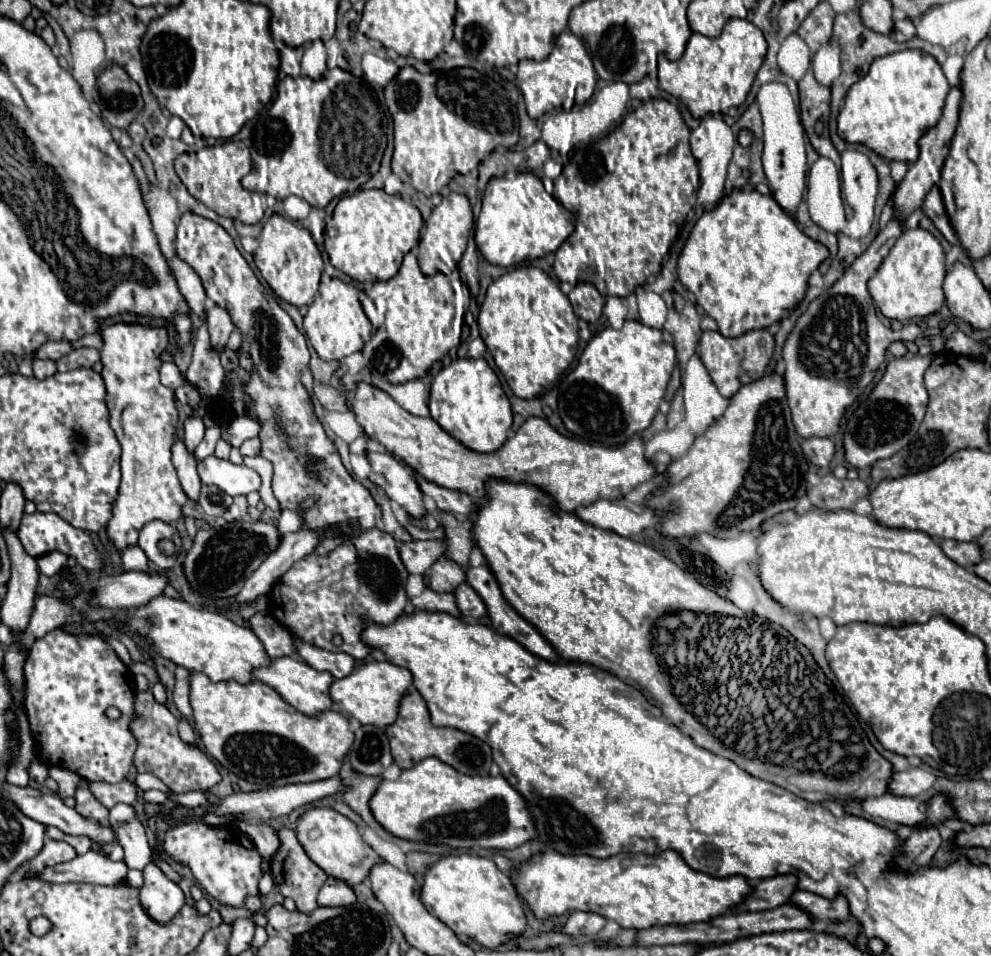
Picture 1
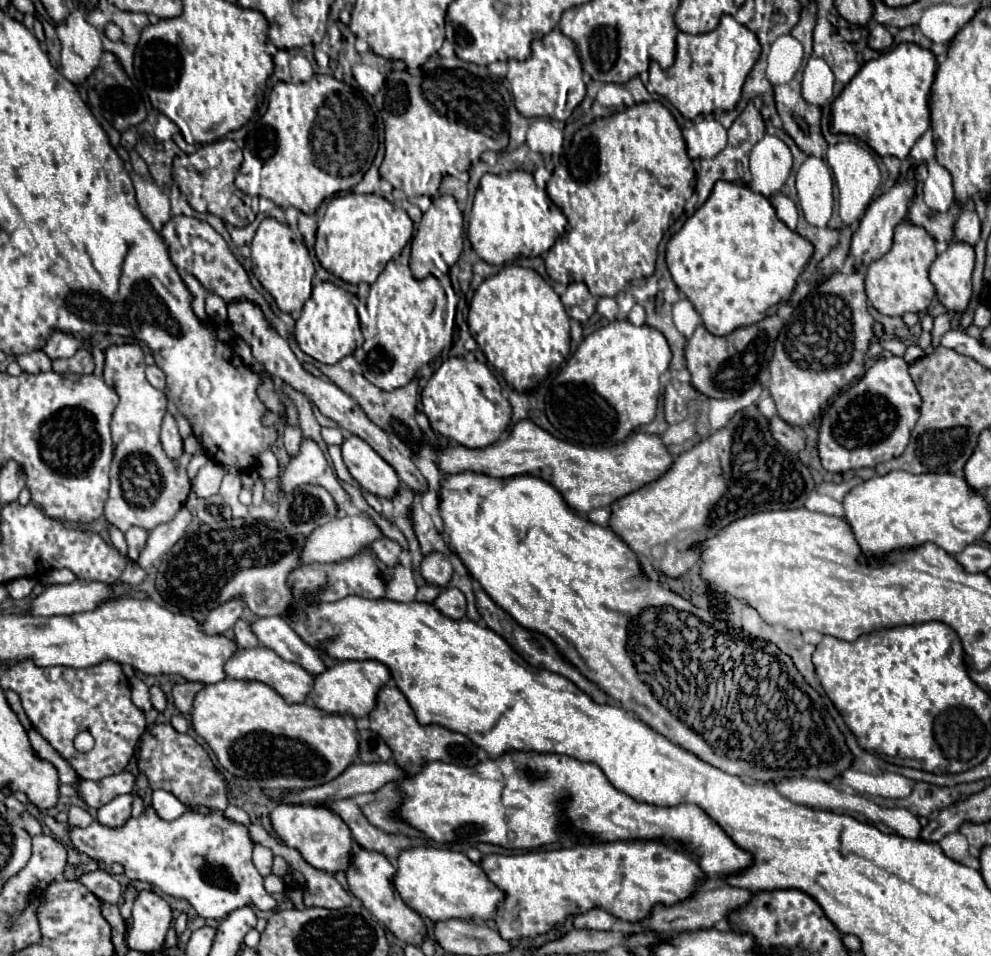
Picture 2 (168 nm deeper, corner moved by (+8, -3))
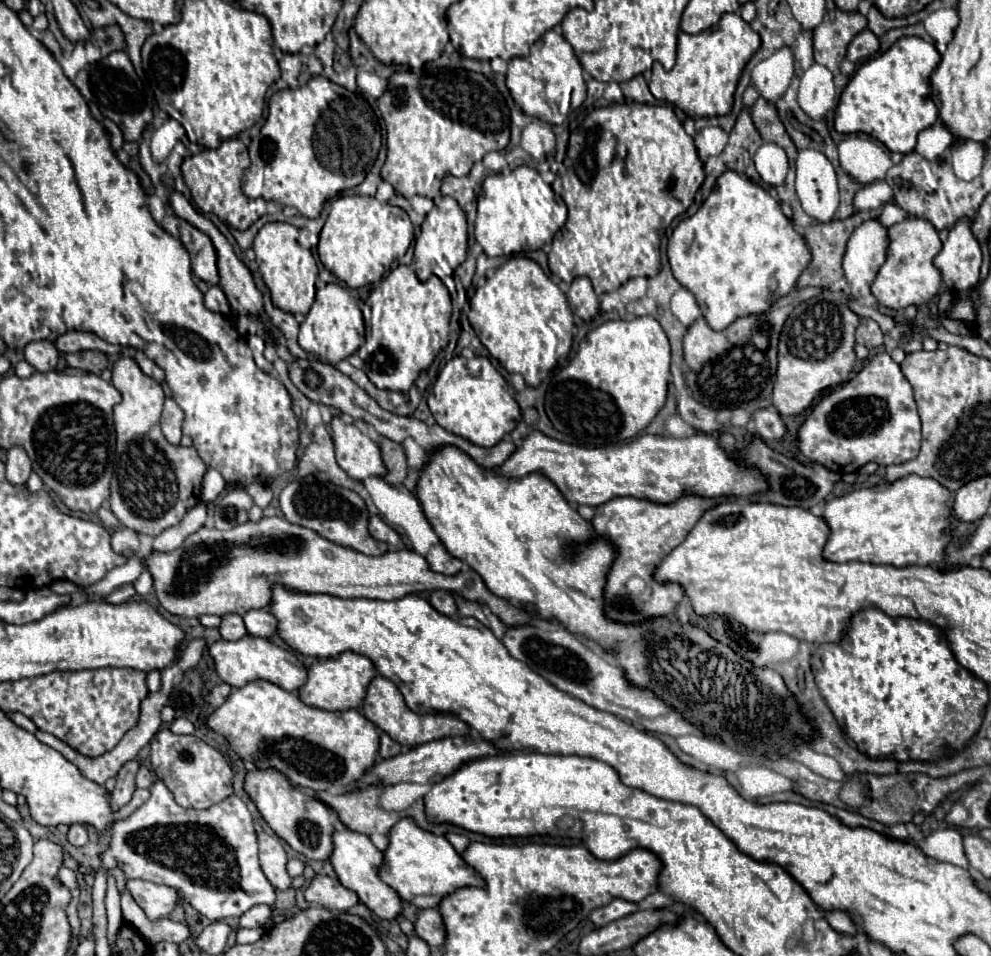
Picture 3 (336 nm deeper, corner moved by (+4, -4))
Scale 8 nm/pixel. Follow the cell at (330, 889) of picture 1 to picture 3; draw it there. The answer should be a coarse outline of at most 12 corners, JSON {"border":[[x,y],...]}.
{"border":[[314,875],[304,891],[308,903],[348,911],[358,895],[338,879]]}

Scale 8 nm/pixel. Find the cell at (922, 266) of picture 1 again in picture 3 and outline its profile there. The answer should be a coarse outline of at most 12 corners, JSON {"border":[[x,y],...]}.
{"border":[[908,217],[872,295],[890,309],[928,303],[940,289],[938,231]]}

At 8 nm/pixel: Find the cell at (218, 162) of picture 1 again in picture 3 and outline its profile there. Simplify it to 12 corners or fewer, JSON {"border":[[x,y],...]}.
{"border":[[240,139],[204,149],[182,163],[182,175],[202,213],[248,229],[262,198],[242,193],[250,167]]}

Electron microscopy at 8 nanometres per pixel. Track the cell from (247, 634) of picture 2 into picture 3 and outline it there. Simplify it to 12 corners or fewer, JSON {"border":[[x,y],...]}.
{"border":[[236,613],[224,615],[220,635],[226,641],[246,637],[246,625]]}

